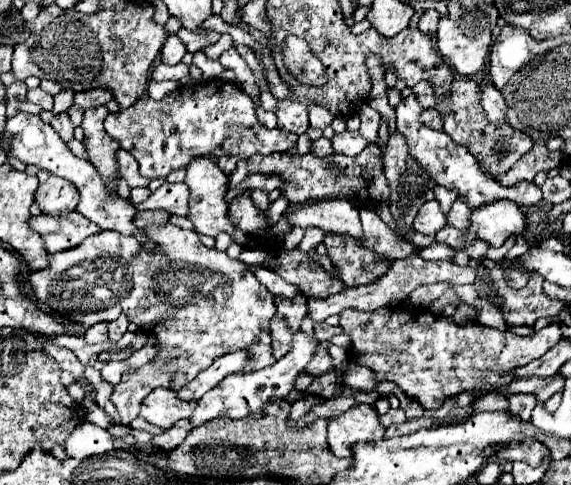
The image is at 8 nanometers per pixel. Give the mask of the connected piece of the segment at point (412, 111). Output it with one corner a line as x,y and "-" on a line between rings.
407,96
399,102
399,106
395,108
397,112
397,130
407,138
409,142
409,152
413,154
413,158
417,158
421,162
421,166
425,166
425,170
429,170
431,178
445,188
457,190
461,198
465,198
469,202
469,206
479,208
483,204
491,204
497,200
513,200
521,206
531,206
537,204
541,200
541,188
537,188
535,184
527,184
527,182
519,182
511,188
501,186
493,176
489,176
485,170
481,170
481,166
477,164
475,156
469,154
469,150
465,146
459,146
457,142
451,140
451,136
447,132
437,132
429,126
425,126
421,122
421,112
425,108
417,102
417,96

